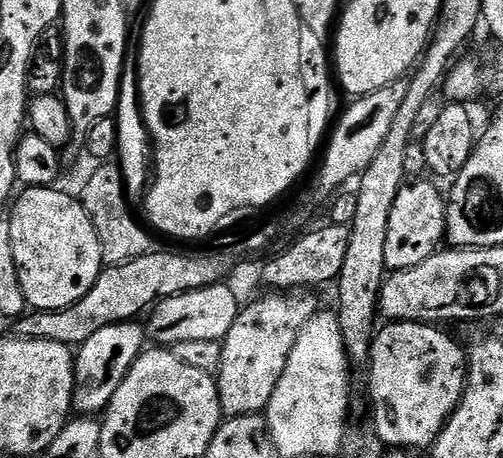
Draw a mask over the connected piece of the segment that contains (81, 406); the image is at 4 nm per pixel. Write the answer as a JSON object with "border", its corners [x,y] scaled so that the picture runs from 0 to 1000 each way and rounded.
{"border":[[[249,703],[195,721],[195,729],[171,738],[171,747],[149,762],[143,886],[161,910],[189,910],[223,880],[227,860],[235,860],[235,843],[243,843],[250,817],[258,817],[266,790],[288,766],[286,742],[290,745],[290,716],[284,705]]]}

